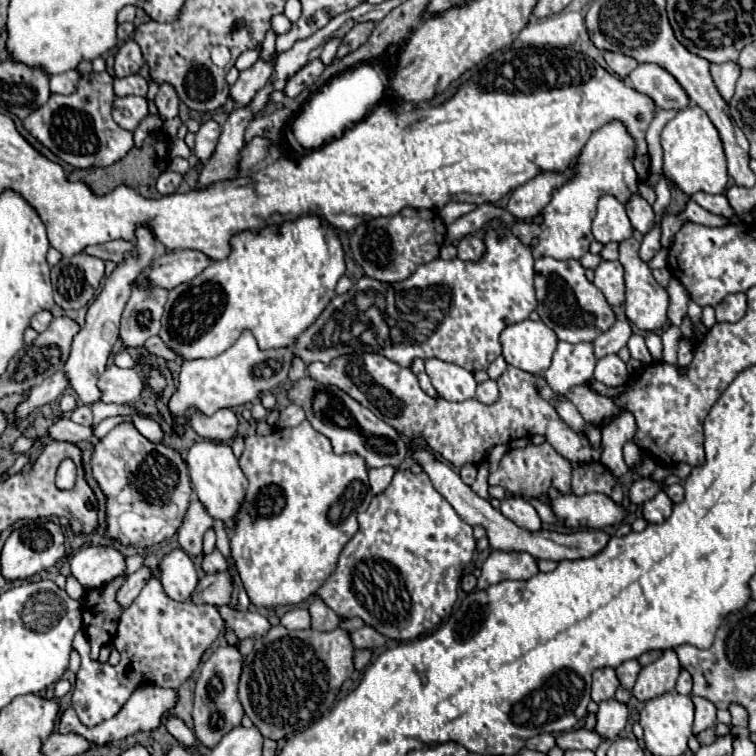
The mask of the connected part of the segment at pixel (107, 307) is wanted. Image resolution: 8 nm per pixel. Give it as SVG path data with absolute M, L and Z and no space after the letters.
M138 227L138 231L136 231L136 253L130 253L130 259L126 259L126 263L120 263L116 267L116 271L106 279L100 297L88 307L84 327L74 337L70 359L64 365L64 375L68 379L68 387L76 393L76 397L84 405L92 405L92 403L100 401L100 391L96 387L98 375L102 375L102 371L106 369L108 357L112 353L112 345L118 339L120 317L122 317L124 305L126 305L126 301L130 297L132 283L136 281L138 271L142 271L142 267L146 267L146 263L150 263L150 259L154 259L154 253L156 253L154 235L150 235L148 227Z

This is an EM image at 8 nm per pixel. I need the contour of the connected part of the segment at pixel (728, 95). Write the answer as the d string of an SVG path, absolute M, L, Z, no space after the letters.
M722 63L722 65L712 65L710 73L724 101L730 101L736 89L736 81L740 77L740 67L736 63Z

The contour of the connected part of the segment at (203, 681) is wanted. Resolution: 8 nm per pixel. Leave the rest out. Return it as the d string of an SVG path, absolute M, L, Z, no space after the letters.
M218 647L212 657L202 665L200 677L196 681L196 697L194 697L194 709L192 709L192 719L194 719L194 731L198 741L212 749L218 745L218 741L236 725L240 725L240 719L244 715L244 709L238 701L238 677L242 669L242 655L238 653L236 647Z

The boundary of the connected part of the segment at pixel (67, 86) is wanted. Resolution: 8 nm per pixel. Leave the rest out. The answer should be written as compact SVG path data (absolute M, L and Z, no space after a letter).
M70 69L66 73L58 73L50 77L50 91L52 93L62 93L62 95L70 95L76 87L80 79L80 73L76 69Z

